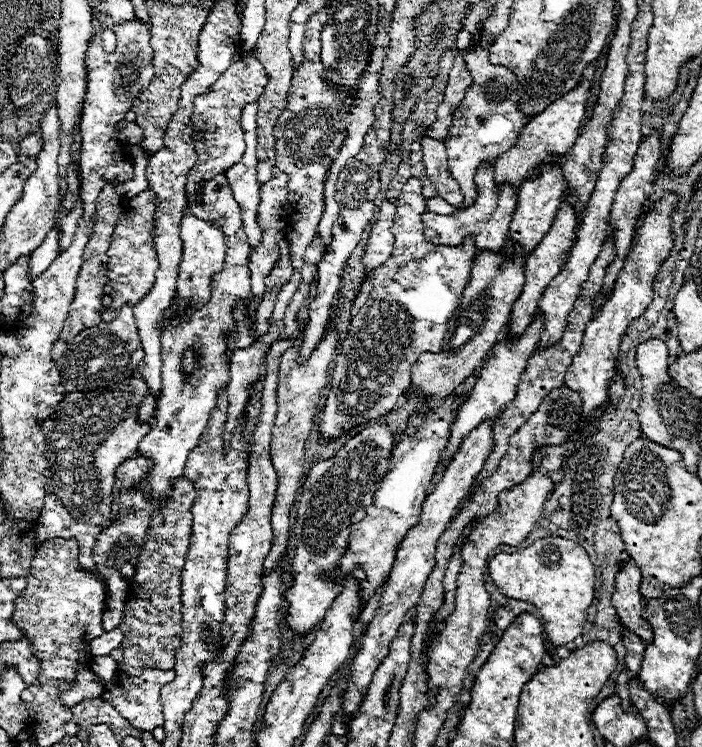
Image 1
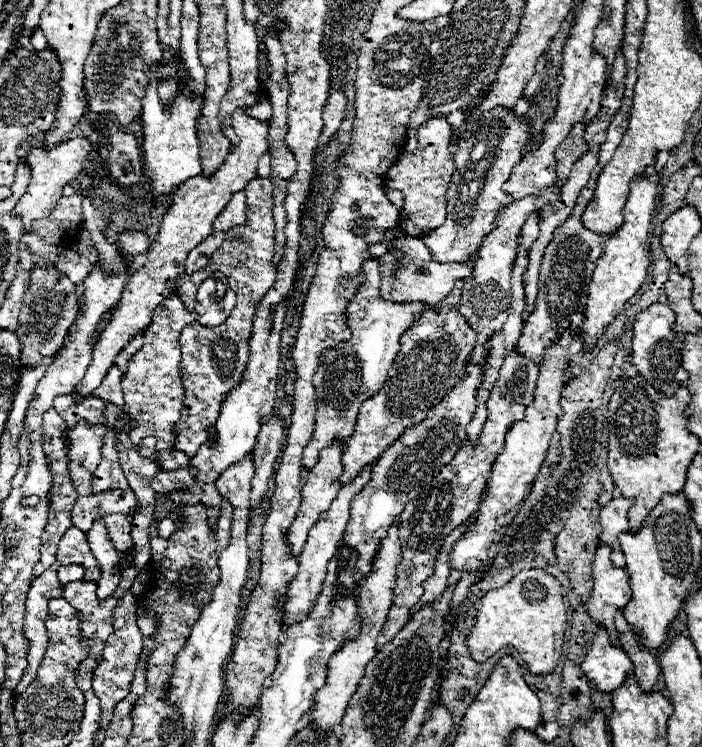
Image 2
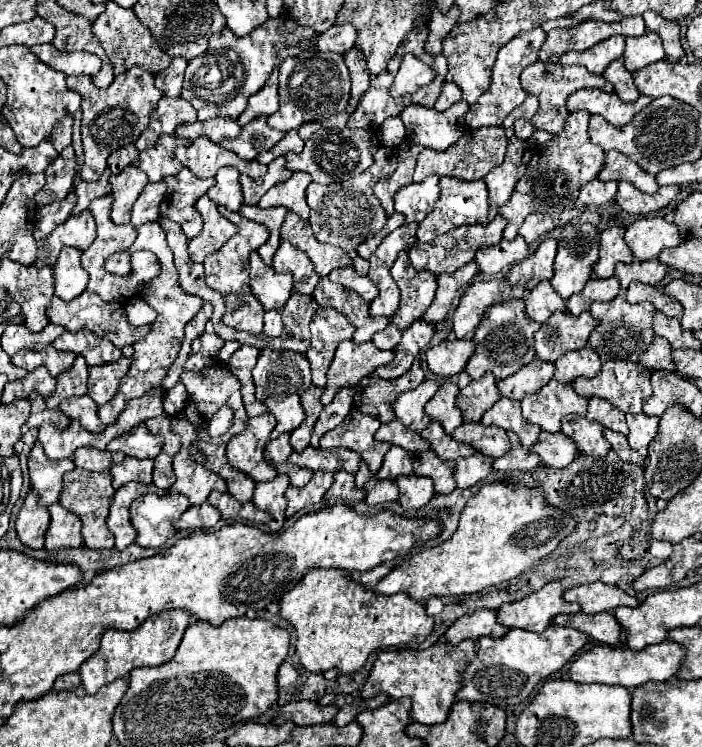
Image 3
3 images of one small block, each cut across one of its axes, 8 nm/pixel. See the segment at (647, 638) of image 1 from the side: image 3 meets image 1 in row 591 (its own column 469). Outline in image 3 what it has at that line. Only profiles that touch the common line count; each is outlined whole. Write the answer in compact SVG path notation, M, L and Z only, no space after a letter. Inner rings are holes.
M482 608L482 610L476 610L472 614L466 614L458 622L454 622L448 628L446 638L448 638L448 642L458 644L462 640L478 640L478 636L500 638L508 632L510 632L510 628L506 628L498 622L498 616L496 616L494 610Z

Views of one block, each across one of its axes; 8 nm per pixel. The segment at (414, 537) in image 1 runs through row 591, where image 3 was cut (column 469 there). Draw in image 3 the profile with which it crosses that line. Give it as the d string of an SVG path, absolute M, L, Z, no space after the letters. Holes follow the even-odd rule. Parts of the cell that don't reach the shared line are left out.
M484 374L480 380L472 380L458 392L456 406L462 410L464 422L480 422L482 414L490 410L498 398L500 392L496 388L494 374Z

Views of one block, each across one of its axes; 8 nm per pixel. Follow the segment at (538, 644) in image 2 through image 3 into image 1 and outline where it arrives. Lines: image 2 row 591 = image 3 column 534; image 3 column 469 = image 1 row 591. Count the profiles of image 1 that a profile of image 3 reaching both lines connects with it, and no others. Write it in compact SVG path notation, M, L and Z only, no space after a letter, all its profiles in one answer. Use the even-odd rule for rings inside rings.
M558 536L540 538L520 552L498 552L488 562L488 570L506 596L526 600L540 610L544 632L554 646L568 644L584 632L588 608L594 596L596 572L588 552L580 544Z

